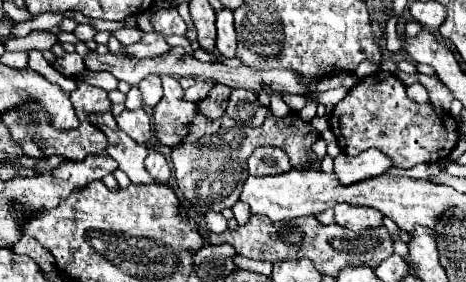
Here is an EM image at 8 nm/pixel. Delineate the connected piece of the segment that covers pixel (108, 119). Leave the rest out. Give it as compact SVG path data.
M111 110L103 114L91 114L91 124L103 130L107 140L107 154L119 162L119 168L129 176L133 184L155 184L151 174L147 174L143 160L147 156L147 146L131 140L125 132L119 130Z

